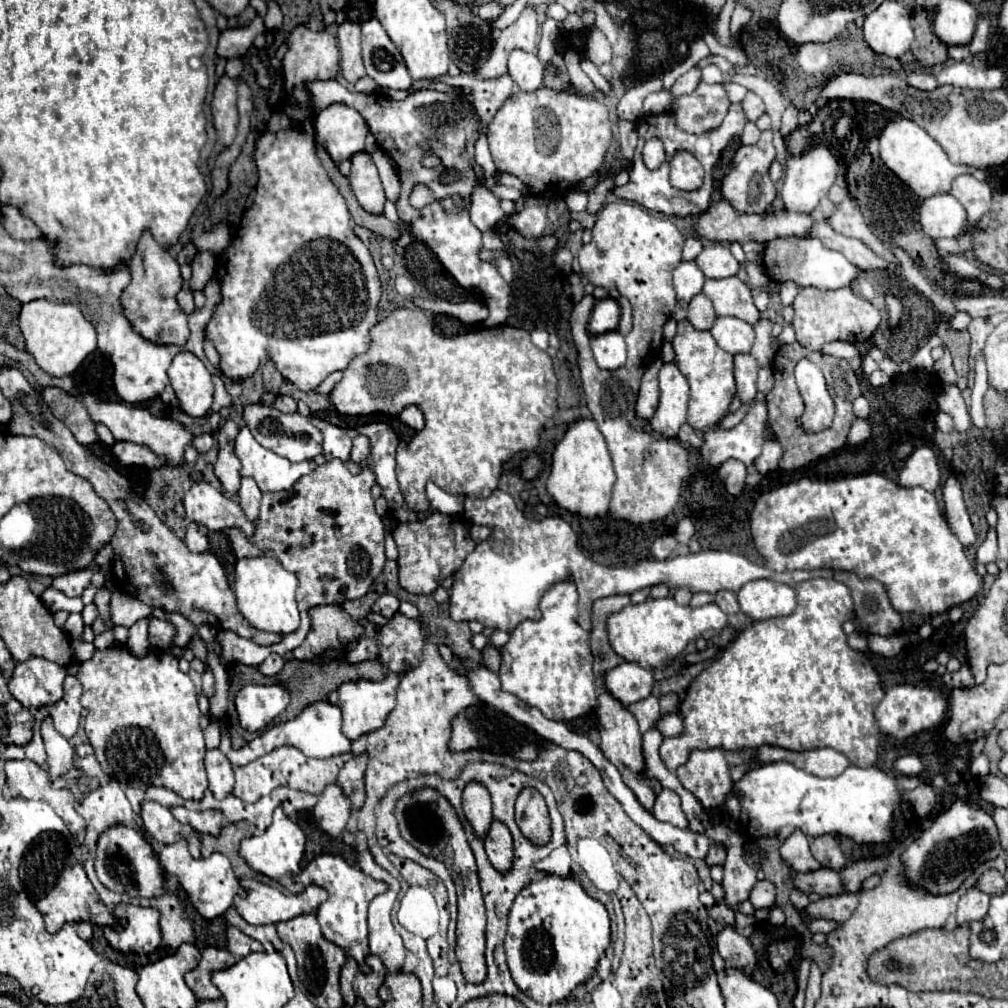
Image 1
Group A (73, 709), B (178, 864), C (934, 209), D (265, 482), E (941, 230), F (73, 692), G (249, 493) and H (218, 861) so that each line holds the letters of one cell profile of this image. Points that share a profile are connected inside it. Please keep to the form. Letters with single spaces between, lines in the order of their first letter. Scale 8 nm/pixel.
A F
B H
C E
D
G

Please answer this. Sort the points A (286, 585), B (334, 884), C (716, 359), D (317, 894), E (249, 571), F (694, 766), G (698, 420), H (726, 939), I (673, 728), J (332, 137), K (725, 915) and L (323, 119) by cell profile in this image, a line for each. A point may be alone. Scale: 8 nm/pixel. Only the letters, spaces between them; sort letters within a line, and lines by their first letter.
A E
B
C G
D
F
H
I
J L
K

